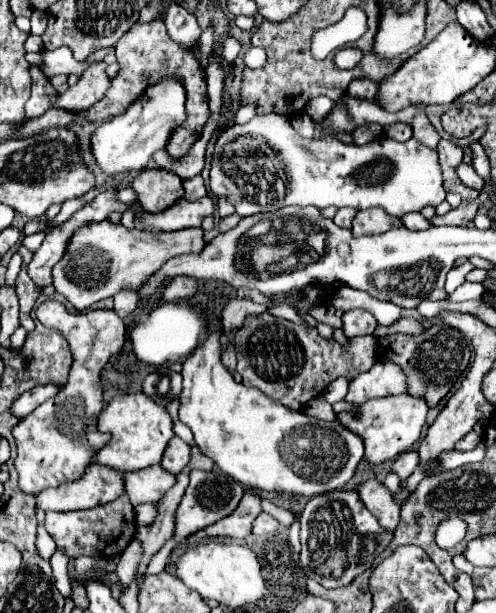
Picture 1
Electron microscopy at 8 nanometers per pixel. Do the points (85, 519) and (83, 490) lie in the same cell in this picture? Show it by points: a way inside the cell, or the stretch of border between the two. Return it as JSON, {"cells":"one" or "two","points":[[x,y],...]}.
{"cells":"two","points":[[45,513],[49,511],[64,513],[91,510],[98,506],[109,504],[116,500],[118,496],[125,494]]}

